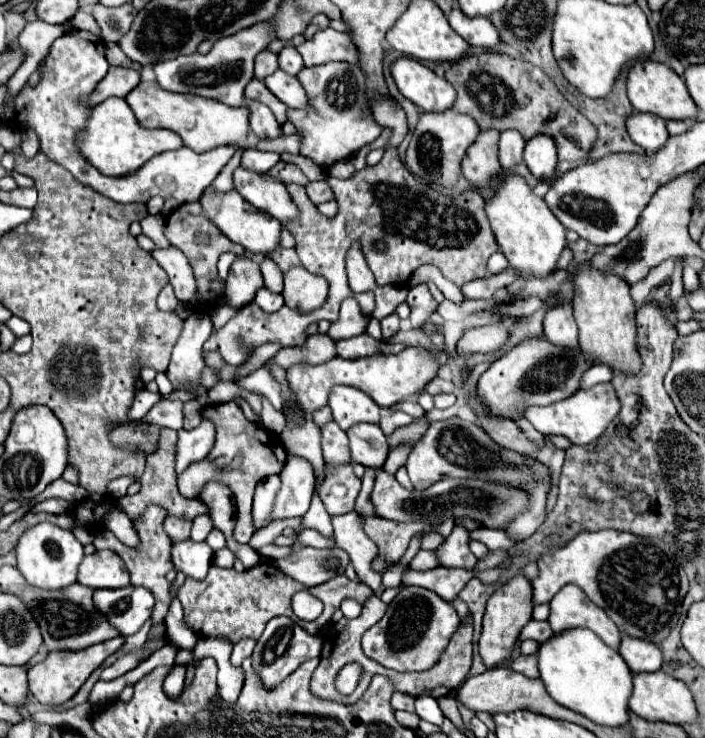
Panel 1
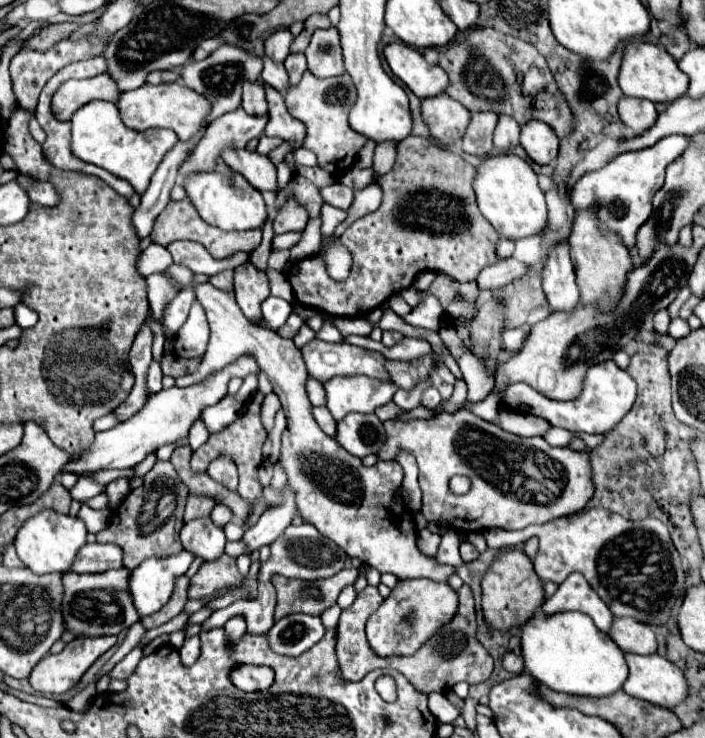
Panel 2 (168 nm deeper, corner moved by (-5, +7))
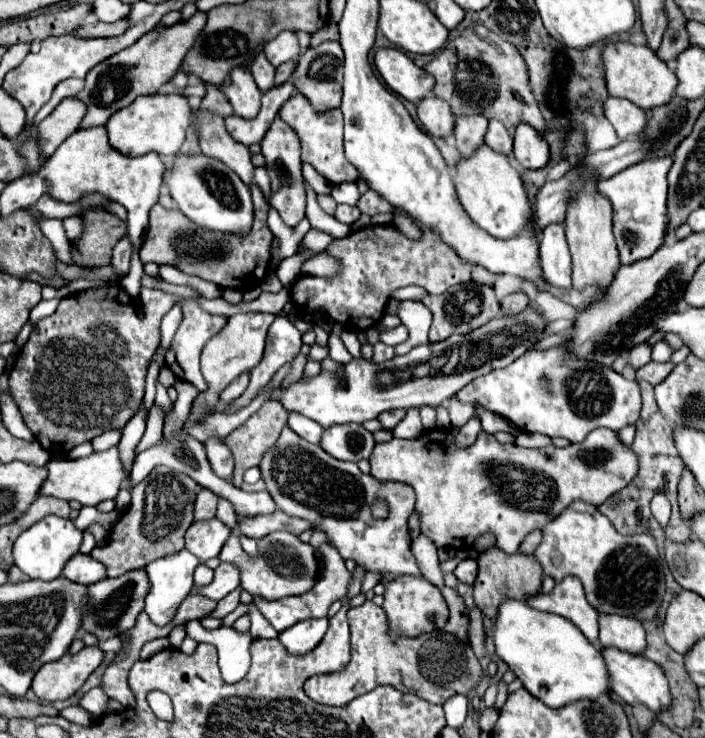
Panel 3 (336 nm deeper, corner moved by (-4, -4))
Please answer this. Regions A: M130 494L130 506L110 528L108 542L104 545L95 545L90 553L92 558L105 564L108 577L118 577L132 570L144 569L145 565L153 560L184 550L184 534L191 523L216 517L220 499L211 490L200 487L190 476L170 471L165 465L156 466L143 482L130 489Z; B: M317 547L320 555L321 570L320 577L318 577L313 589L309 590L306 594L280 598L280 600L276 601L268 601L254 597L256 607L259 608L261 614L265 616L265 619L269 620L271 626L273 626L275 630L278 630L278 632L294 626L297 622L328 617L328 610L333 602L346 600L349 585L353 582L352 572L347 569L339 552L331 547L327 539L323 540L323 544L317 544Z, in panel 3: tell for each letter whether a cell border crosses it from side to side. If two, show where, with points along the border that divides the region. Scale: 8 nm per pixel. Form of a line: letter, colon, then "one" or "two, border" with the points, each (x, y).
A: two, border (202, 488), (194, 499), (194, 521)
B: one

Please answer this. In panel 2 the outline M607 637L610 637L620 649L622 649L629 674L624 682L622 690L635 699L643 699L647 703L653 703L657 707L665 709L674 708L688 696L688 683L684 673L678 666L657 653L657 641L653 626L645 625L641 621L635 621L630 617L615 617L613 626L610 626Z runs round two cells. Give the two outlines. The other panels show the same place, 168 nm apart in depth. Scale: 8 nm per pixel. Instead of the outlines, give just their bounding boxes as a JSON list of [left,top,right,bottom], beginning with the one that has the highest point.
[[607,617,657,655],[622,653,688,709]]

